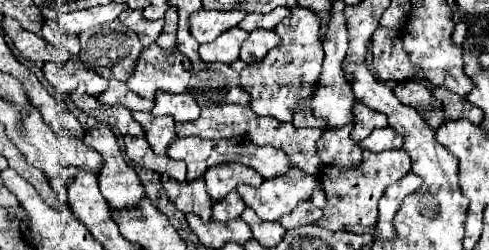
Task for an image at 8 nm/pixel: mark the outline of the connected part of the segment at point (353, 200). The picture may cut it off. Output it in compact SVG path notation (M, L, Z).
M389 150L389 152L363 152L363 162L357 166L357 172L349 172L349 168L333 168L323 166L317 174L319 184L325 190L327 206L323 208L323 218L315 224L327 230L347 230L349 226L373 226L379 216L377 202L383 196L389 184L395 184L411 170L411 160L405 150Z

